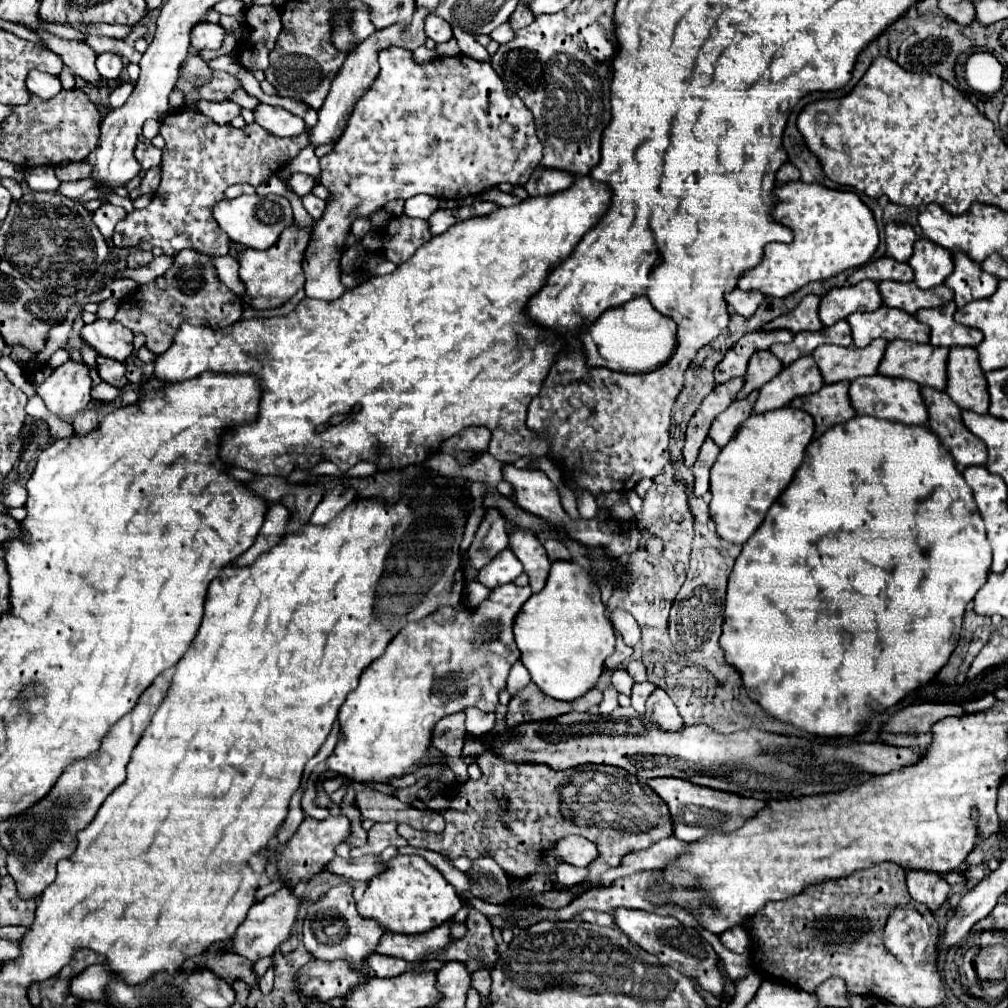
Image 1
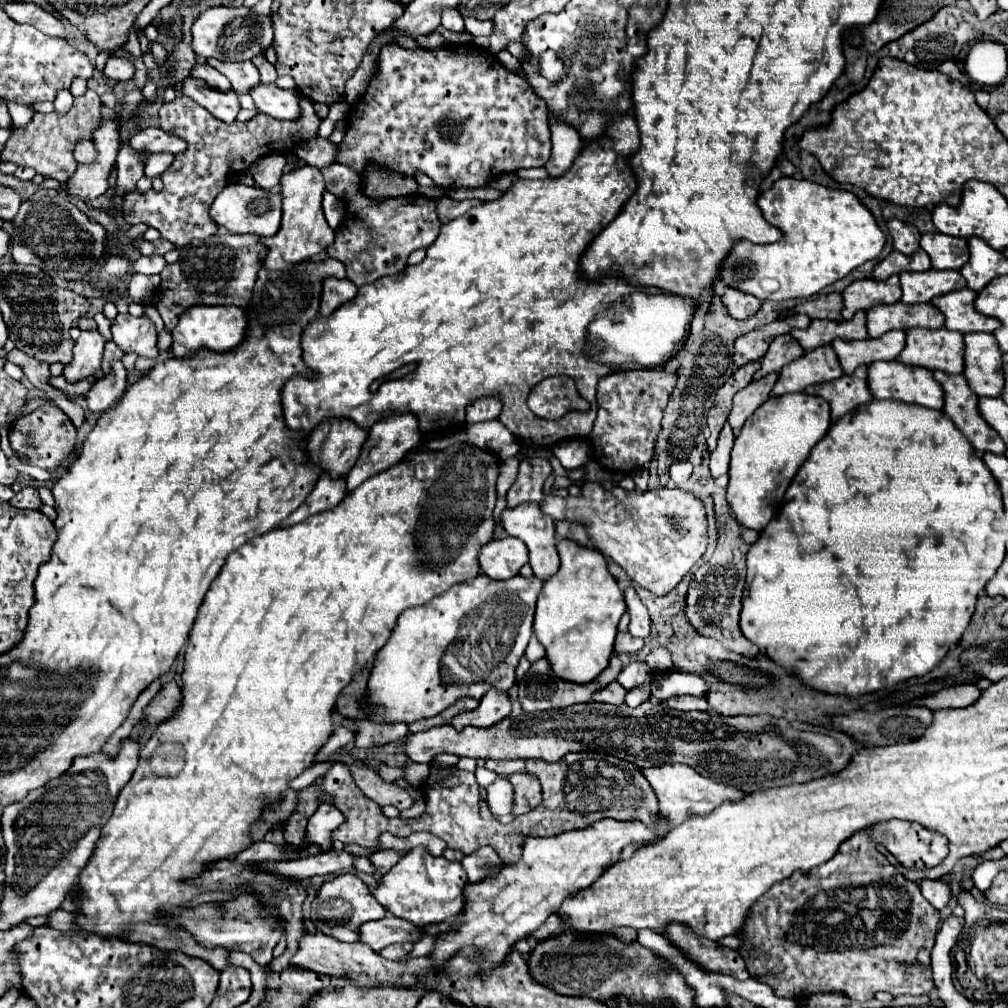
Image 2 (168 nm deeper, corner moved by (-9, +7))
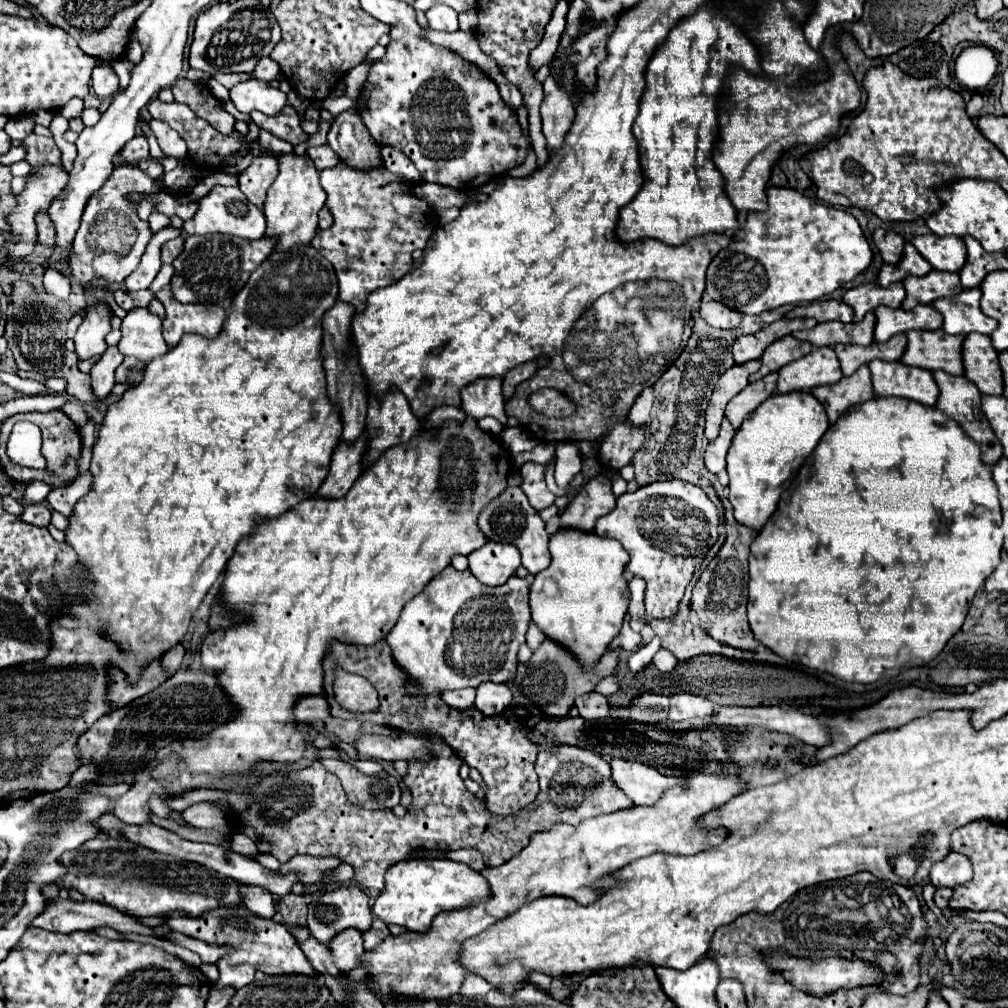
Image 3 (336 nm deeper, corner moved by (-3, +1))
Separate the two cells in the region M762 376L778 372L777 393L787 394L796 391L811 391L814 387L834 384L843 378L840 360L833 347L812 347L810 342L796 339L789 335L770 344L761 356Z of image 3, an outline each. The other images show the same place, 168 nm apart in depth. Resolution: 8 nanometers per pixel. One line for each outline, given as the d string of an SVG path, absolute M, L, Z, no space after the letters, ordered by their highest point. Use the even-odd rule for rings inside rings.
M789 335L776 340L770 344L761 356L761 367L759 369L762 376L780 371L786 364L791 364L812 352L813 347L810 342L796 339Z
M813 347L812 352L806 356L786 364L778 372L777 393L787 394L796 391L811 391L814 387L834 384L843 378L840 360L833 347Z

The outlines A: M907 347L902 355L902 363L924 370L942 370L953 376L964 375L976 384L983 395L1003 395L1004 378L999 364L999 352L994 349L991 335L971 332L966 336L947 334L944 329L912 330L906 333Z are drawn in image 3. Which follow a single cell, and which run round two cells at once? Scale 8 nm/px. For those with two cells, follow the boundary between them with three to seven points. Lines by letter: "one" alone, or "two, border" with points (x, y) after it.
A: two, border (965, 336), (961, 349), (963, 374)

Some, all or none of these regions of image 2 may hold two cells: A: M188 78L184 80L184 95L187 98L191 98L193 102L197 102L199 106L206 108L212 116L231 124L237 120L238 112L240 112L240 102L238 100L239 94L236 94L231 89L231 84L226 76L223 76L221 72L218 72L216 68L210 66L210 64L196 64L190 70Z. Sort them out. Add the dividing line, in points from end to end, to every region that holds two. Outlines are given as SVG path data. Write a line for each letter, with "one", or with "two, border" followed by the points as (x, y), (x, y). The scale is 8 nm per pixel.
A: two, border (189, 77), (202, 79), (218, 89), (230, 89)

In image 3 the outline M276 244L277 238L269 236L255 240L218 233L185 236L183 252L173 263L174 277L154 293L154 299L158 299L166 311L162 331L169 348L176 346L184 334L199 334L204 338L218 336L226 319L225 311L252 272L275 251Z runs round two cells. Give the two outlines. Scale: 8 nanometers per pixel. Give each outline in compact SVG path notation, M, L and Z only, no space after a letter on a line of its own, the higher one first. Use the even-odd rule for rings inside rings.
M218 233L185 236L183 252L174 260L175 274L170 282L170 287L172 287L172 292L176 300L183 303L195 303L198 301L205 305L218 305L227 310L237 295L237 292L246 285L252 272L256 271L265 258L268 258L270 253L275 251L276 244L277 238L271 238L269 236L255 240L245 240Z
M170 283L163 285L154 294L154 299L158 299L166 311L162 320L162 331L169 348L176 346L184 334L199 334L204 338L218 336L226 319L226 309L198 301L180 302L176 300Z

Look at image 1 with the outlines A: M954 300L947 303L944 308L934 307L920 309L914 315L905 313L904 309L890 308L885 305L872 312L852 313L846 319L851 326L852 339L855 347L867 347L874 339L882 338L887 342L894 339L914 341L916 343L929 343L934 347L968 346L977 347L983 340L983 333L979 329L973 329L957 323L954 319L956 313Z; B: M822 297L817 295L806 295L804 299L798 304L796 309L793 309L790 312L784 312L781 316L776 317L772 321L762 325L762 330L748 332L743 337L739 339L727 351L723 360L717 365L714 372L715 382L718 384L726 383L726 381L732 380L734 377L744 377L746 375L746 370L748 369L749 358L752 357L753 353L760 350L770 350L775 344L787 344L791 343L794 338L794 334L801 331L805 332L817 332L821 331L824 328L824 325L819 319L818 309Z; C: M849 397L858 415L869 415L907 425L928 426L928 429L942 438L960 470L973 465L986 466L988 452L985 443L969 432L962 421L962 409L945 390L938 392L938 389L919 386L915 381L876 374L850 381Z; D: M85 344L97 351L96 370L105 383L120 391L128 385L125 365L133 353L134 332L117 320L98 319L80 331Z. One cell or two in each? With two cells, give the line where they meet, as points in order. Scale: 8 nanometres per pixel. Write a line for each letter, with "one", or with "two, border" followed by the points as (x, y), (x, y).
A: two, border (915, 316), (917, 320), (924, 322), (929, 327), (928, 342)
B: two, border (762, 330), (785, 328), (793, 334)
C: two, border (921, 386), (919, 390), (928, 414), (926, 425)
D: two, border (98, 355), (108, 356), (125, 364)

